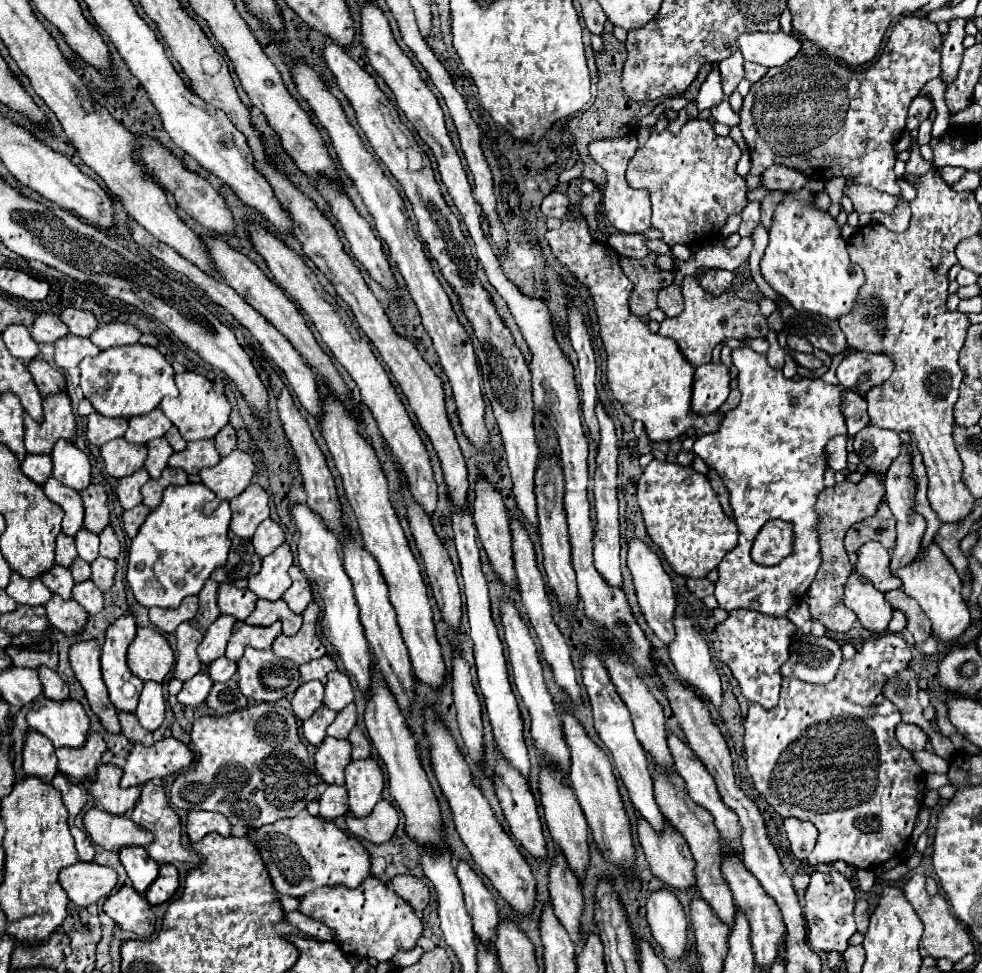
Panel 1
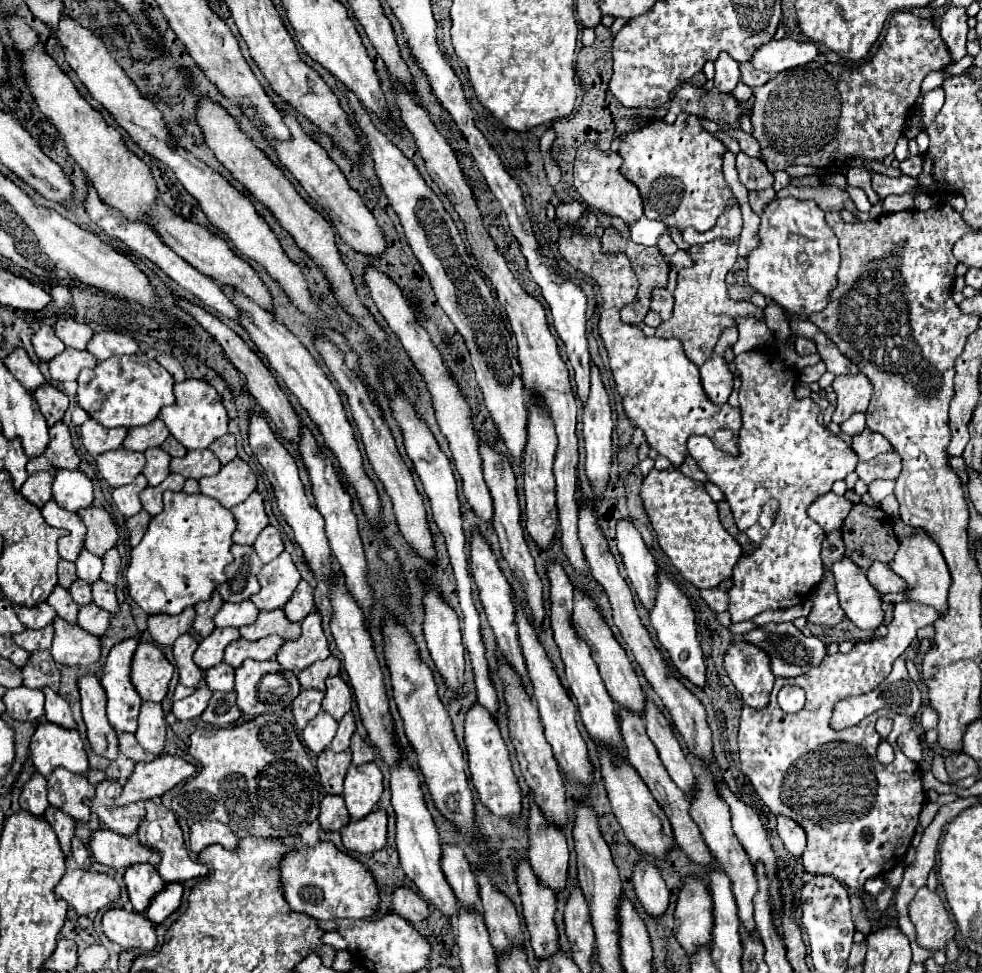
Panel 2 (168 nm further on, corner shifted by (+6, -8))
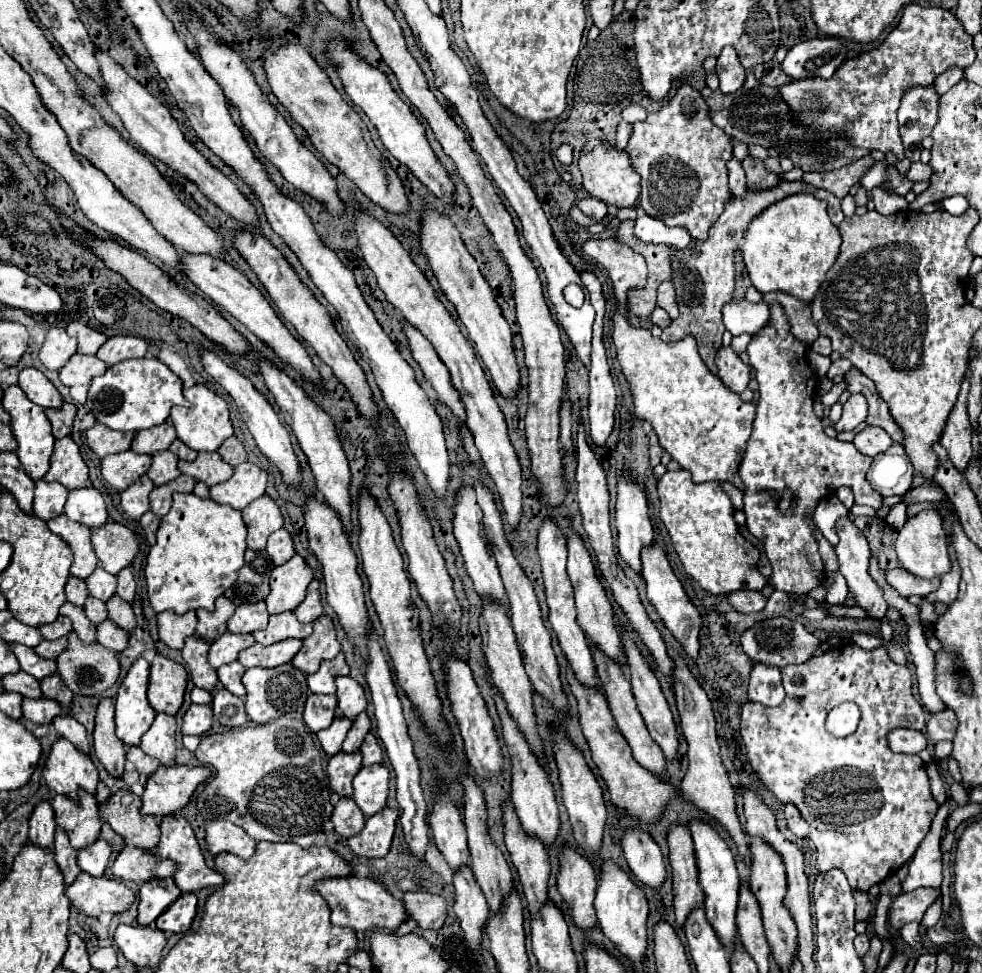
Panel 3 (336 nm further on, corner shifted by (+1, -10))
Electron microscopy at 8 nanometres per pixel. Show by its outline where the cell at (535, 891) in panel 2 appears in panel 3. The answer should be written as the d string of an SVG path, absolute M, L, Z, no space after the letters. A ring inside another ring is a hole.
M511 800L503 802L503 820L505 820L505 844L507 850L511 854L511 860L519 872L519 880L523 886L523 892L529 900L529 910L531 914L535 914L543 902L547 900L547 878L549 878L549 858L545 852L545 846L539 838L529 838L529 834L525 834L525 830L521 830L521 822L513 810Z

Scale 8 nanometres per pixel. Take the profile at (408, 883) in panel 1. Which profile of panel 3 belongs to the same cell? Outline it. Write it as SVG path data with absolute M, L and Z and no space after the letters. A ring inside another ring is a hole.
M407 892L405 898L407 914L421 926L439 930L447 920L447 902L443 896L429 894L429 892Z

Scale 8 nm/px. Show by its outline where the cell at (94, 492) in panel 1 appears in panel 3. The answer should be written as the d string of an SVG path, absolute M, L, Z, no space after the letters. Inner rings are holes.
M109 522L103 528L93 528L93 550L99 566L109 574L117 576L119 570L131 566L139 552L139 540L129 528Z

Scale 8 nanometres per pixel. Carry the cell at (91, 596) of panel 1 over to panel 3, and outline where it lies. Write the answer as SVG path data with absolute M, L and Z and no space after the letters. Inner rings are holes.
M105 620L97 626L97 640L101 646L113 650L113 652L123 652L127 648L127 632L121 630L113 620Z

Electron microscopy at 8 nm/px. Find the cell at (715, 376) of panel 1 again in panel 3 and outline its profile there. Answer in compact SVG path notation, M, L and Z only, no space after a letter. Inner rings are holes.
M721 348L717 352L717 368L719 368L719 378L721 382L725 382L727 388L731 388L733 392L741 394L749 380L751 380L751 366L745 364L739 354L733 352L733 348Z

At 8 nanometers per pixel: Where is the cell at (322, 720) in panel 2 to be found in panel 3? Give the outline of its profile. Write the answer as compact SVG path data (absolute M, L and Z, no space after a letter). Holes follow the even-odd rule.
M339 712L329 728L317 732L319 744L321 744L321 748L325 750L327 756L335 756L337 752L341 752L341 744L343 744L343 740L345 740L351 724L353 724L353 722Z

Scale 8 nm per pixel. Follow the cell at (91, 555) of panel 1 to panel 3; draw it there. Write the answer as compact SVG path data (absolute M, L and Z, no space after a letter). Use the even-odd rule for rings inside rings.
M95 568L95 572L87 578L87 590L93 598L107 602L115 594L117 578L113 574L107 574L103 568Z

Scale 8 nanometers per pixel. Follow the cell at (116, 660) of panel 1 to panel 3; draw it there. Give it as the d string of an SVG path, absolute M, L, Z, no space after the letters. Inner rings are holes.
M139 658L125 676L115 700L117 736L125 742L125 746L139 746L141 736L151 728L157 716L157 712L149 706L147 686L149 662Z

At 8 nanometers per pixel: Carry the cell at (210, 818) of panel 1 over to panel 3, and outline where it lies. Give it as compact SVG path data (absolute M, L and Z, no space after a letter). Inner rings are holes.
M215 820L207 824L207 844L213 854L231 852L239 858L251 858L255 852L255 840L245 834L239 826L227 820Z

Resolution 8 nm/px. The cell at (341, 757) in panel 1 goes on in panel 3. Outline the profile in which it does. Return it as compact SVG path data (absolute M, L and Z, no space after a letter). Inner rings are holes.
M339 752L329 760L327 774L329 774L329 786L339 796L351 796L353 794L353 778L361 770L361 754L353 752Z

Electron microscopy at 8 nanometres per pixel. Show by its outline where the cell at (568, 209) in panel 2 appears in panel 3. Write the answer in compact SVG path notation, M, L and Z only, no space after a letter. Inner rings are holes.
M593 196L583 198L583 200L579 202L579 208L581 208L587 216L591 216L591 218L595 218L595 220L601 220L601 218L607 216L607 204L605 204L603 200L599 200L599 198L593 198Z

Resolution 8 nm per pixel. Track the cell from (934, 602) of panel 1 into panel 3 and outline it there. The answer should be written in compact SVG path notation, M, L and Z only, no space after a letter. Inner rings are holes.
M921 510L913 518L909 518L905 522L905 526L899 530L899 536L895 540L895 550L897 550L901 566L915 576L935 578L935 576L943 576L951 570L945 532L941 528L941 516L935 510Z

